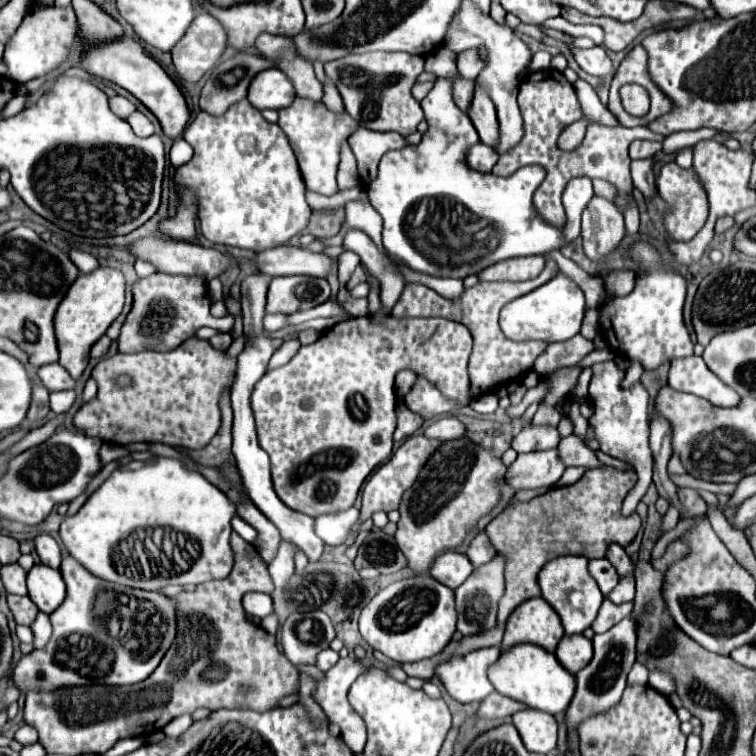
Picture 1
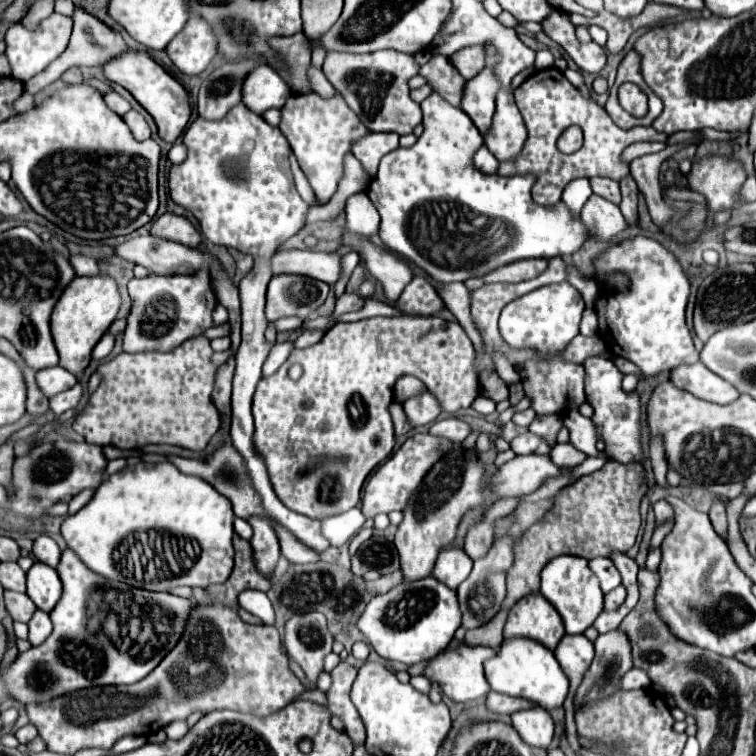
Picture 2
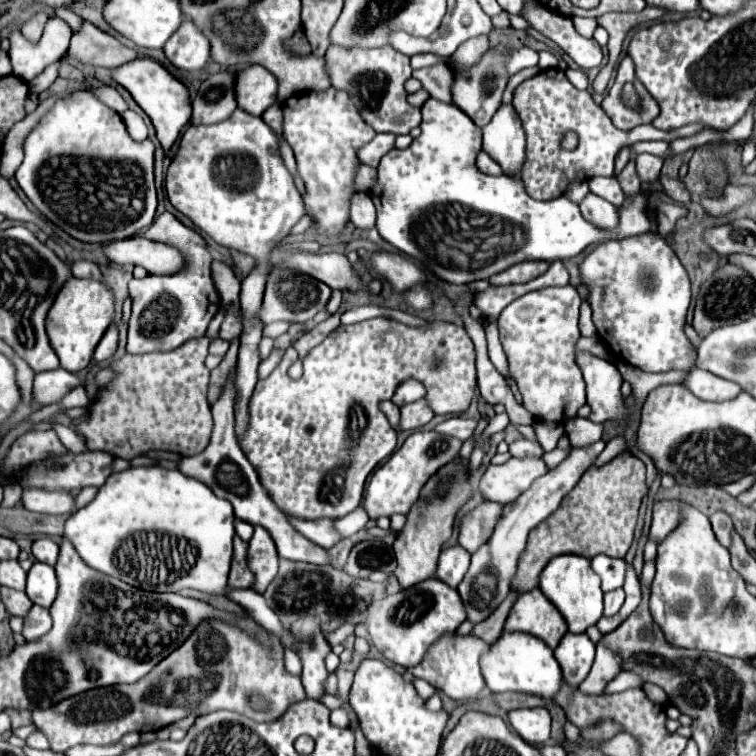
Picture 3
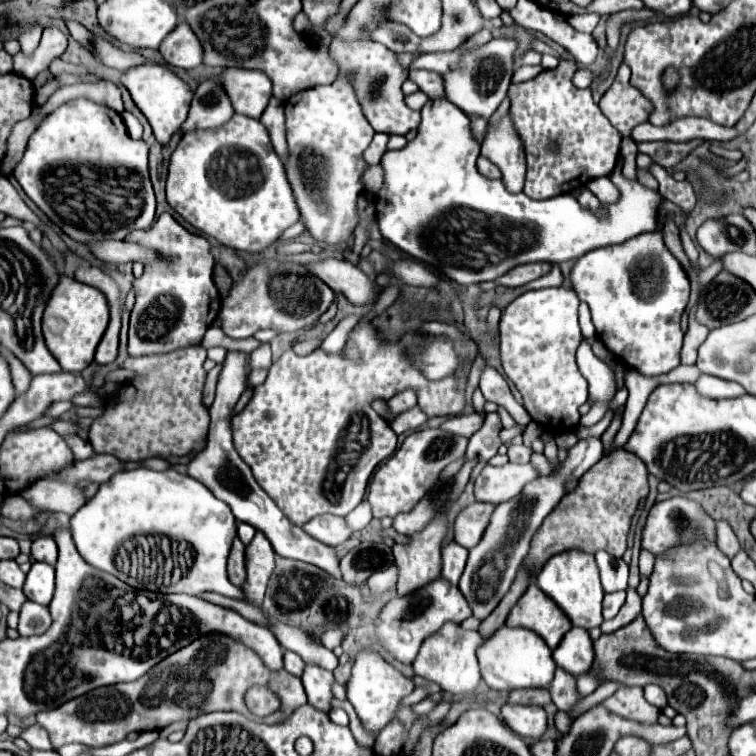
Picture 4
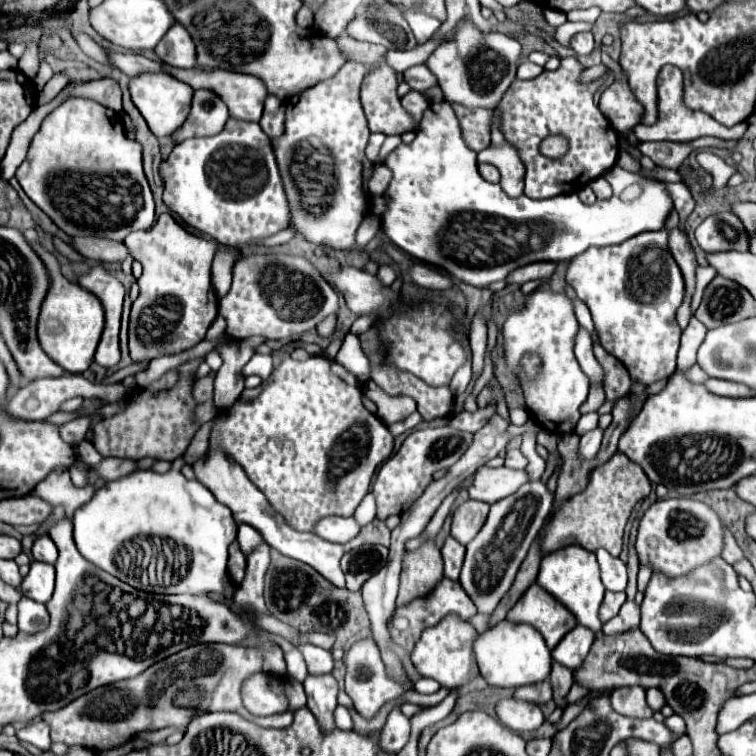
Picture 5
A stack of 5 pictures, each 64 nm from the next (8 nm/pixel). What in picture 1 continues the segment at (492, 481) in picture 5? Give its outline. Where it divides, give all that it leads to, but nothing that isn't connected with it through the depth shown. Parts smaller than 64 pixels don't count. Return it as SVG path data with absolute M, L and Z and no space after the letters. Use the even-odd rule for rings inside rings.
M558 448L542 450L542 452L528 452L518 454L516 462L508 466L506 482L516 488L540 488L540 486L554 486L566 470Z

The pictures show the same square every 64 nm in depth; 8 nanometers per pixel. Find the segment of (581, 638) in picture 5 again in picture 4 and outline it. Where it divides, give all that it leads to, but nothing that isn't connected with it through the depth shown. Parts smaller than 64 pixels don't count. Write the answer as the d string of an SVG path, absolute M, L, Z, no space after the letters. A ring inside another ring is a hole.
M570 630L554 650L554 662L574 678L586 674L594 662L594 646L588 630Z

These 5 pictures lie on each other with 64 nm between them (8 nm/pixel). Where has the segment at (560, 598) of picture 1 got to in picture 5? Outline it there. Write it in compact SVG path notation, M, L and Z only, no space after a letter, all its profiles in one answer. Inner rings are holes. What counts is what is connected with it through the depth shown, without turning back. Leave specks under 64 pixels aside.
M566 546L562 550L556 550L554 554L546 554L542 558L536 582L546 592L550 592L560 604L564 604L574 614L578 624L590 628L592 632L598 632L602 628L598 610L604 598L604 586L600 582L600 568L596 562L596 554L582 550L580 546Z

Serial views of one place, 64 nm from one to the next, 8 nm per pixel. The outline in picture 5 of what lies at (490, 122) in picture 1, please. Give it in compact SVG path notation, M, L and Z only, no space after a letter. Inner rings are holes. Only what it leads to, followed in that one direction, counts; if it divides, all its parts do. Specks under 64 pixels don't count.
M460 24L456 40L448 42L446 46L438 46L424 62L424 66L430 68L438 78L438 84L444 92L444 100L462 104L466 108L492 110L494 106L498 106L504 92L516 78L518 56L520 56L518 40L498 32L480 34L476 26Z

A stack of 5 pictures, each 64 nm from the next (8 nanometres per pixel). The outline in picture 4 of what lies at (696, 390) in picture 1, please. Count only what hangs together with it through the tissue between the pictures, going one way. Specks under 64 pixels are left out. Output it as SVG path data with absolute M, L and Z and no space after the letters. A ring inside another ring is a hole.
M700 374L700 378L694 382L698 394L712 398L712 400L720 400L720 398L736 398L740 394L746 394L746 390L740 384L734 384L730 380L722 380L710 374Z

